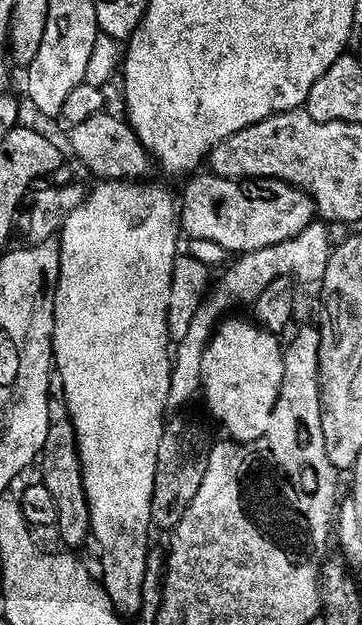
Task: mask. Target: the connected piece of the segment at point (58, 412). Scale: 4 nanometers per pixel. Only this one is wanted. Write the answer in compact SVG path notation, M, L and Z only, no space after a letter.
M53 396L49 404L49 435L45 442L39 466L43 468L42 485L45 485L53 498L57 500L57 533L66 545L66 549L77 552L92 537L91 506L87 502L84 490L83 463L79 456L79 442L76 428L66 402L59 396Z

